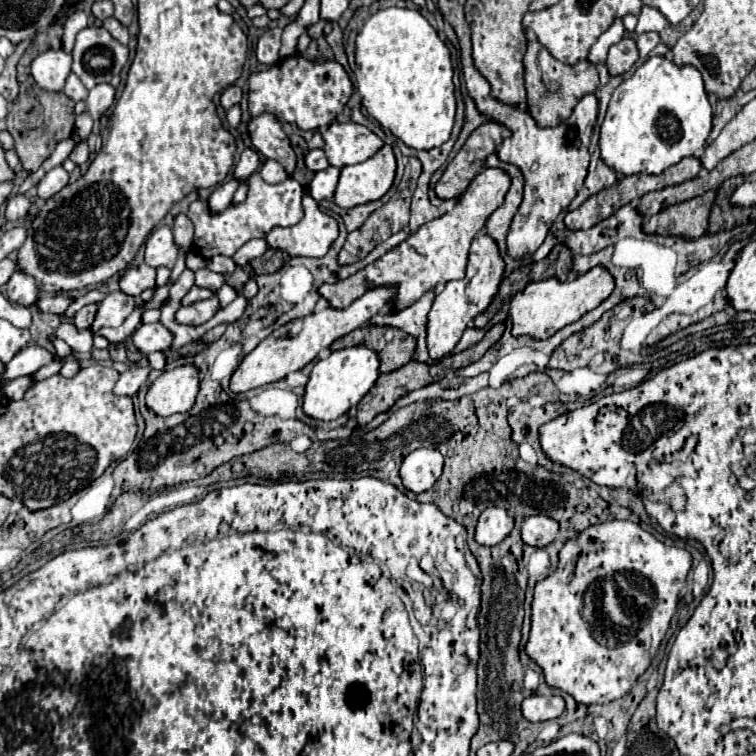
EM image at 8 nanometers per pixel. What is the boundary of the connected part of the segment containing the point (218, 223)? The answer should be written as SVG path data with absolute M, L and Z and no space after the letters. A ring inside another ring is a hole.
M253 172L249 176L249 192L247 192L247 200L243 204L229 206L225 212L221 212L217 216L211 216L207 212L207 204L203 200L195 200L189 206L187 216L195 224L193 242L197 242L197 246L201 246L201 256L207 260L217 254L233 256L245 242L249 242L253 238L265 238L265 234L273 226L297 224L303 218L301 198L303 198L303 186L297 180L287 178L283 184L271 186L259 176L259 172Z

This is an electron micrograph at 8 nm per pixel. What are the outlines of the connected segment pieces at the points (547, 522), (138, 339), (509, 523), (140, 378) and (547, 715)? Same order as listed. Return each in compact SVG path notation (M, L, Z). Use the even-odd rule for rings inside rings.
M537 514L537 516L525 518L525 522L521 526L521 538L529 546L541 548L541 546L547 546L549 542L553 542L553 538L557 536L557 530L559 530L559 524L553 518Z
M141 324L133 334L133 344L143 354L169 350L173 344L173 334L161 324Z
M491 506L485 508L479 516L475 528L475 540L483 546L495 546L501 540L505 540L511 530L513 530L513 518L503 508Z
M129 366L125 372L121 372L113 392L117 396L133 396L149 378L151 368L143 368L143 366Z
M529 696L521 704L521 712L529 722L543 722L561 716L565 702L561 696Z

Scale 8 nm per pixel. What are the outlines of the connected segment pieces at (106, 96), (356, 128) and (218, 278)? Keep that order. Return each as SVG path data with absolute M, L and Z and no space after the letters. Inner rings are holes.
M97 84L87 98L87 108L93 120L99 120L115 102L115 88L111 84Z
M333 122L323 132L323 140L327 160L331 166L337 168L365 162L383 146L383 140L379 136L375 136L369 128L355 122Z
M209 268L197 270L195 276L197 276L201 288L209 288L209 290L213 290L213 292L217 292L217 290L225 284L225 276L223 276L223 274L217 274L217 272L209 270Z

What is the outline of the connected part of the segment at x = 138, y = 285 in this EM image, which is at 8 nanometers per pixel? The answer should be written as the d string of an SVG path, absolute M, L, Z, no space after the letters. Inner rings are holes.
M141 264L141 266L133 266L125 272L125 276L121 278L121 290L133 298L137 298L143 290L147 288L157 288L155 284L155 268Z

